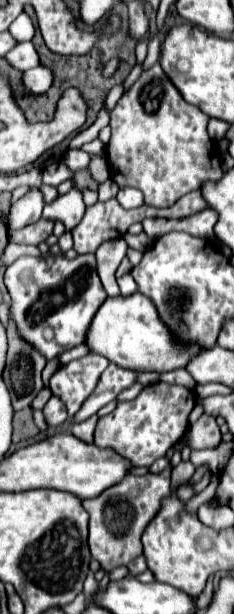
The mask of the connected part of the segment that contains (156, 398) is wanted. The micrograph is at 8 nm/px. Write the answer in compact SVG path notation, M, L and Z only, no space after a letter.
M151 384L147 386L135 400L131 402L119 402L117 408L109 414L99 418L97 428L95 428L95 444L99 448L111 448L115 450L121 458L129 460L131 466L151 466L157 458L165 456L165 452L175 446L183 434L189 428L189 412L195 406L195 394L183 386L171 386L171 384Z

